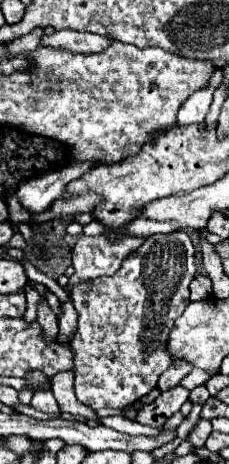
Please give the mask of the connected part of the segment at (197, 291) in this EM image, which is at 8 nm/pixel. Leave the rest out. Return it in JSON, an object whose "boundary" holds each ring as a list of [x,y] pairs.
{"boundary":[[[198,274],[190,284],[190,298],[192,300],[206,300],[206,296],[212,296],[212,286],[206,274]]]}

